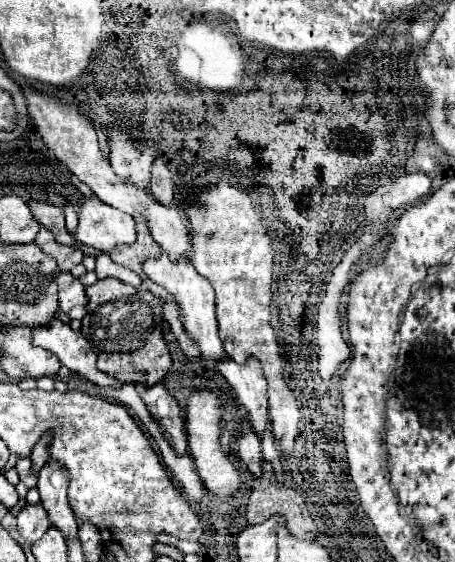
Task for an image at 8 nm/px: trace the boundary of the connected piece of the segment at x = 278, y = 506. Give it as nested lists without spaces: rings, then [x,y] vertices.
[[[273,475],[255,479],[253,493],[247,503],[247,521],[261,523],[279,513],[287,517],[289,529],[295,537],[307,541],[315,541],[319,537],[319,529],[313,523],[305,499],[299,495],[299,491],[279,485]]]

